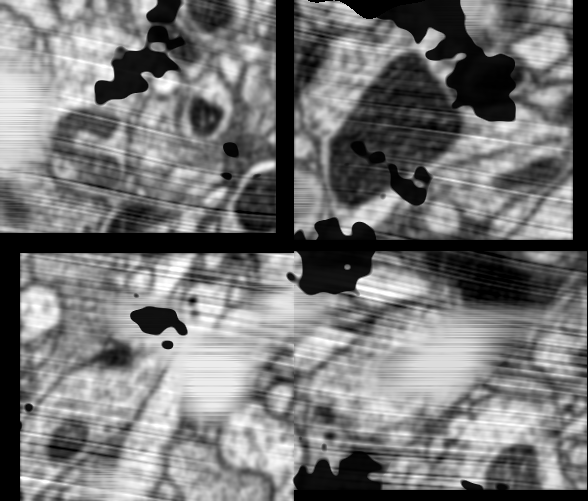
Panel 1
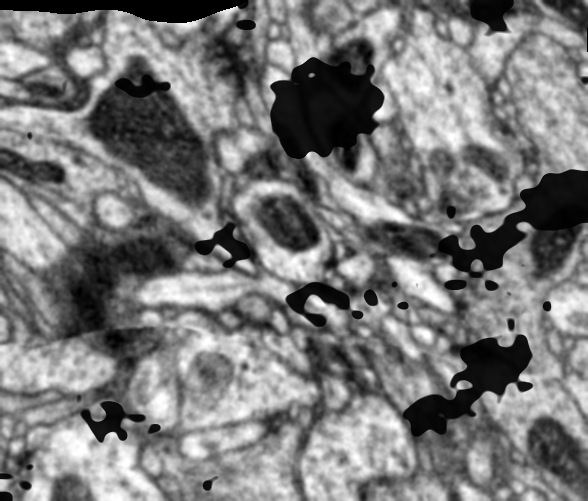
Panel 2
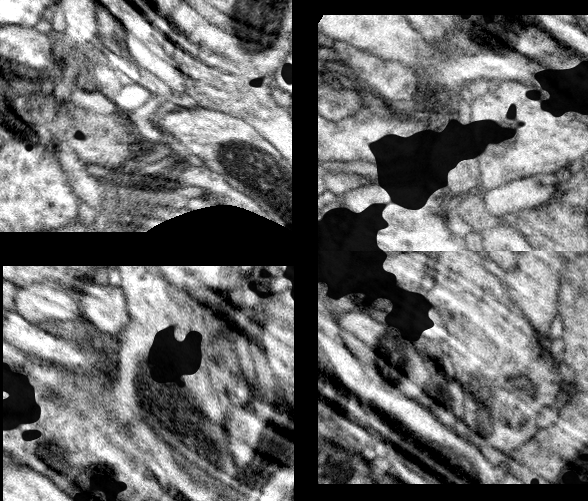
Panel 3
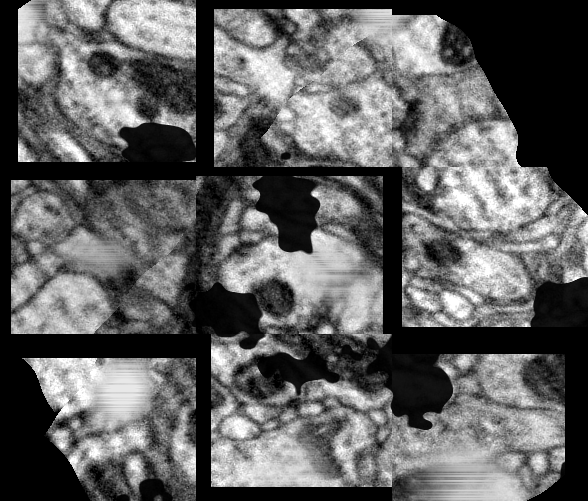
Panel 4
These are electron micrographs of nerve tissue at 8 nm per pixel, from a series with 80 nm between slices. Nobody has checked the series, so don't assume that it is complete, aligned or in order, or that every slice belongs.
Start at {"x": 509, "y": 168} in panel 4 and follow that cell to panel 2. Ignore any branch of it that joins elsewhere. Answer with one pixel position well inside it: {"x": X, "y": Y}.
{"x": 344, "y": 453}

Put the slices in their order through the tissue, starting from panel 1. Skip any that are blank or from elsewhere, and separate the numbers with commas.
1, 2, 3, 4

